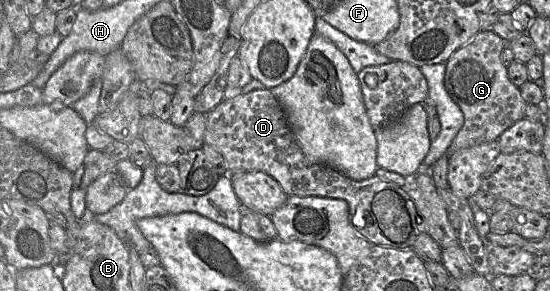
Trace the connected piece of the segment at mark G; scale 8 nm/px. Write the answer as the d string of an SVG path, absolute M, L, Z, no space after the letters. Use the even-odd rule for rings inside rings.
M492 30L480 31L446 61L444 86L464 115L464 124L445 153L448 158L460 150L498 140L504 131L525 118L527 103L521 95L520 88L510 81L507 68L501 62L501 54L506 46L508 43Z

